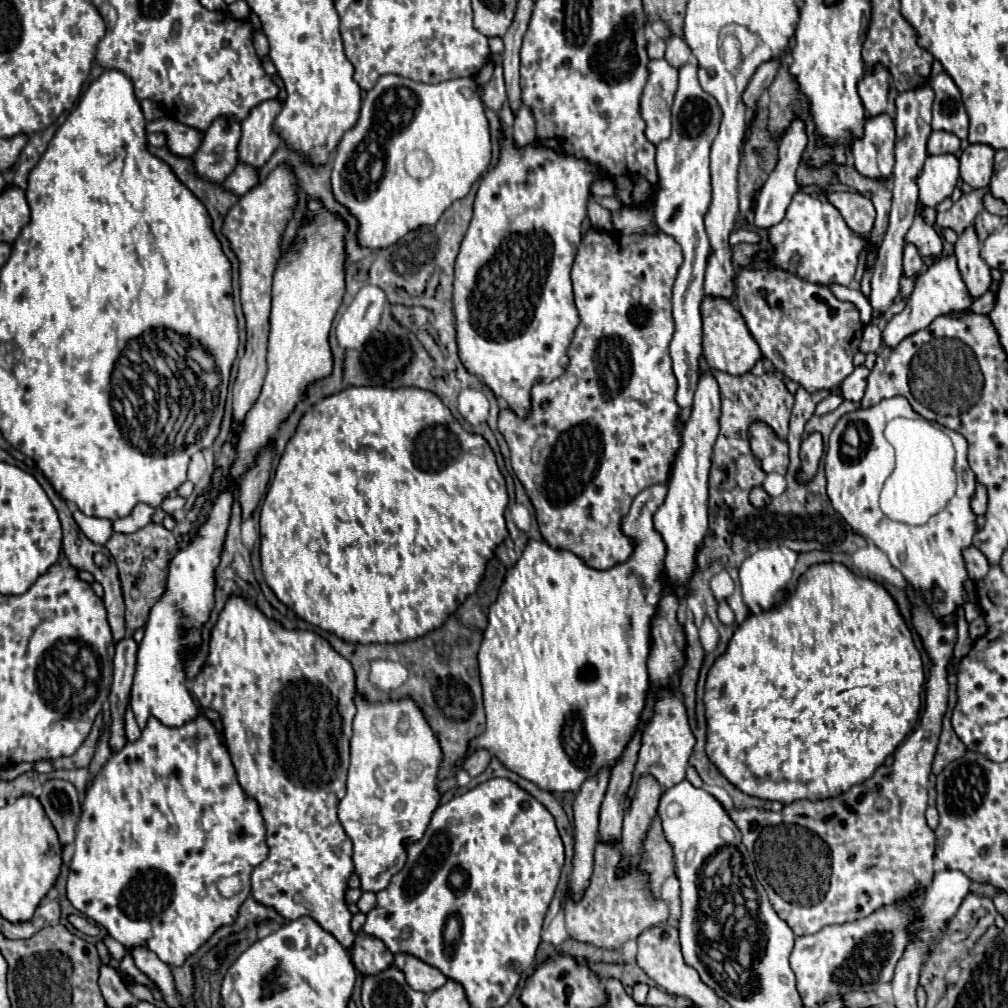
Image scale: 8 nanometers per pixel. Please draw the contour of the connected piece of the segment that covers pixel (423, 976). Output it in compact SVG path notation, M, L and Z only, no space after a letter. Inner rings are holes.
M396 953L394 955L394 965L404 971L406 975L406 981L412 989L416 991L422 991L422 993L432 993L434 989L442 987L446 983L446 975L424 963L422 959L416 959L414 955L408 955L408 953Z

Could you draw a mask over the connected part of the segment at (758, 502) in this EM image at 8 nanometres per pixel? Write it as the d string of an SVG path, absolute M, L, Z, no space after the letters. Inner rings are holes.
M754 487L752 491L750 491L750 503L754 505L754 507L766 507L768 503L770 503L770 495L762 489L762 487Z

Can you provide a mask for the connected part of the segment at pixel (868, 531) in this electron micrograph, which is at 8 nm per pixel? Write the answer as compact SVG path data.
M892 397L874 407L858 409L840 417L834 431L830 433L828 453L824 459L828 497L832 501L832 507L844 517L844 521L852 527L852 531L856 535L870 539L880 551L884 551L890 563L906 577L906 581L916 591L926 593L938 587L944 593L942 599L938 597L930 599L932 613L936 615L938 621L944 621L944 617L956 615L958 607L966 603L976 603L976 593L966 589L966 581L970 577L964 563L964 551L972 547L972 539L978 531L976 513L970 507L970 501L976 491L976 475L972 473L966 461L966 439L952 429L944 429L954 443L958 471L958 489L946 511L932 517L926 525L920 527L910 527L884 517L884 513L878 507L884 483L882 477L886 477L882 475L882 461L894 461L894 449L888 445L884 437L884 427L894 417L910 417L910 415L914 415L910 403L904 397Z

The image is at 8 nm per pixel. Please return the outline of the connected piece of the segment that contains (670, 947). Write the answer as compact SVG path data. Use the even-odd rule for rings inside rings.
M658 925L658 927L646 929L638 937L638 957L636 957L636 963L646 971L646 975L650 979L656 981L658 987L666 989L672 995L688 997L688 999L694 1001L694 987L706 987L700 981L698 973L684 963L682 953L680 953L680 943L678 943L678 931L676 931L676 927Z

